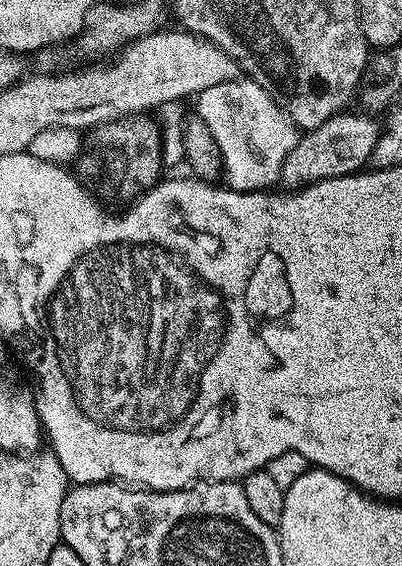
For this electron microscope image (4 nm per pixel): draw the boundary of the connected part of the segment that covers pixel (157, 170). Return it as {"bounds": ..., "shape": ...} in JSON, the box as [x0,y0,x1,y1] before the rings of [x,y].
{"bounds":[75,114,162,202],"shape":[[[138,114],[136,116],[125,116],[122,120],[112,120],[92,129],[90,140],[87,140],[87,147],[75,161],[75,175],[79,183],[84,186],[87,192],[93,193],[96,199],[102,202],[108,200],[125,200],[132,202],[142,192],[153,187],[162,179],[162,131],[159,132],[148,115]]]}

